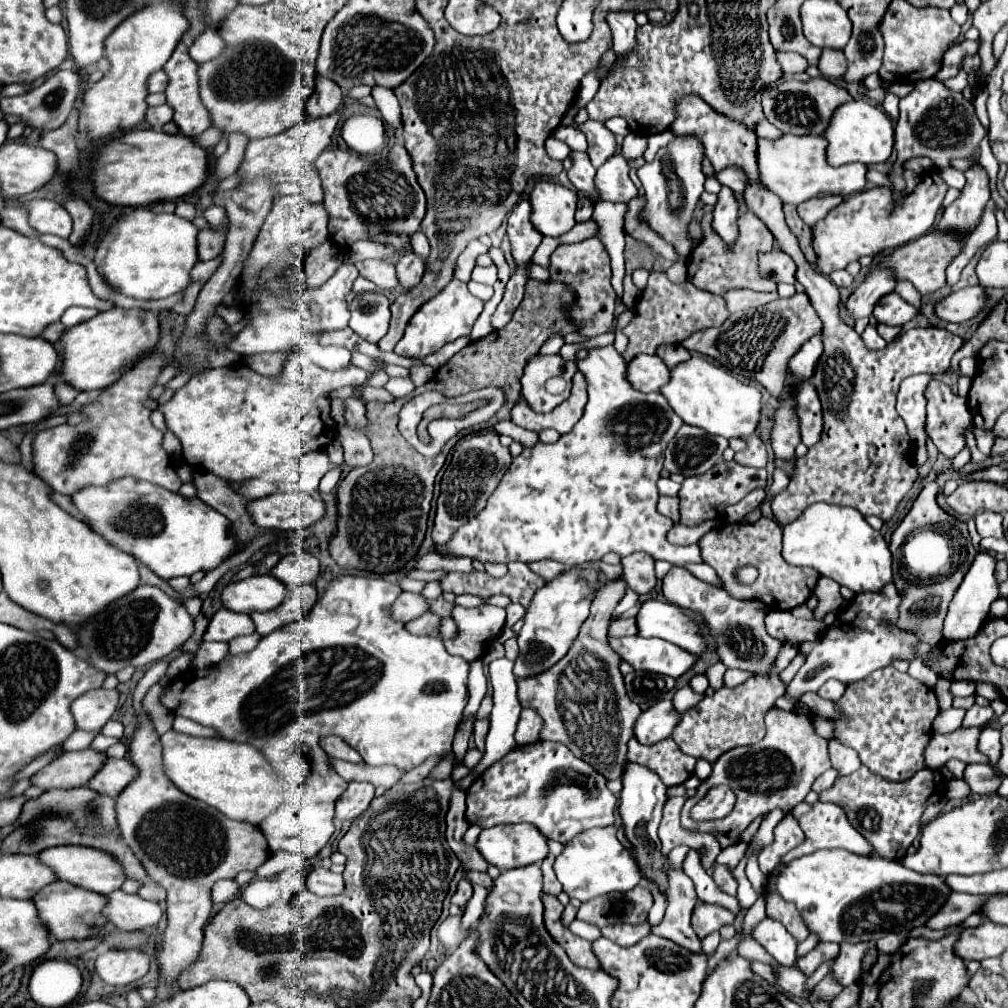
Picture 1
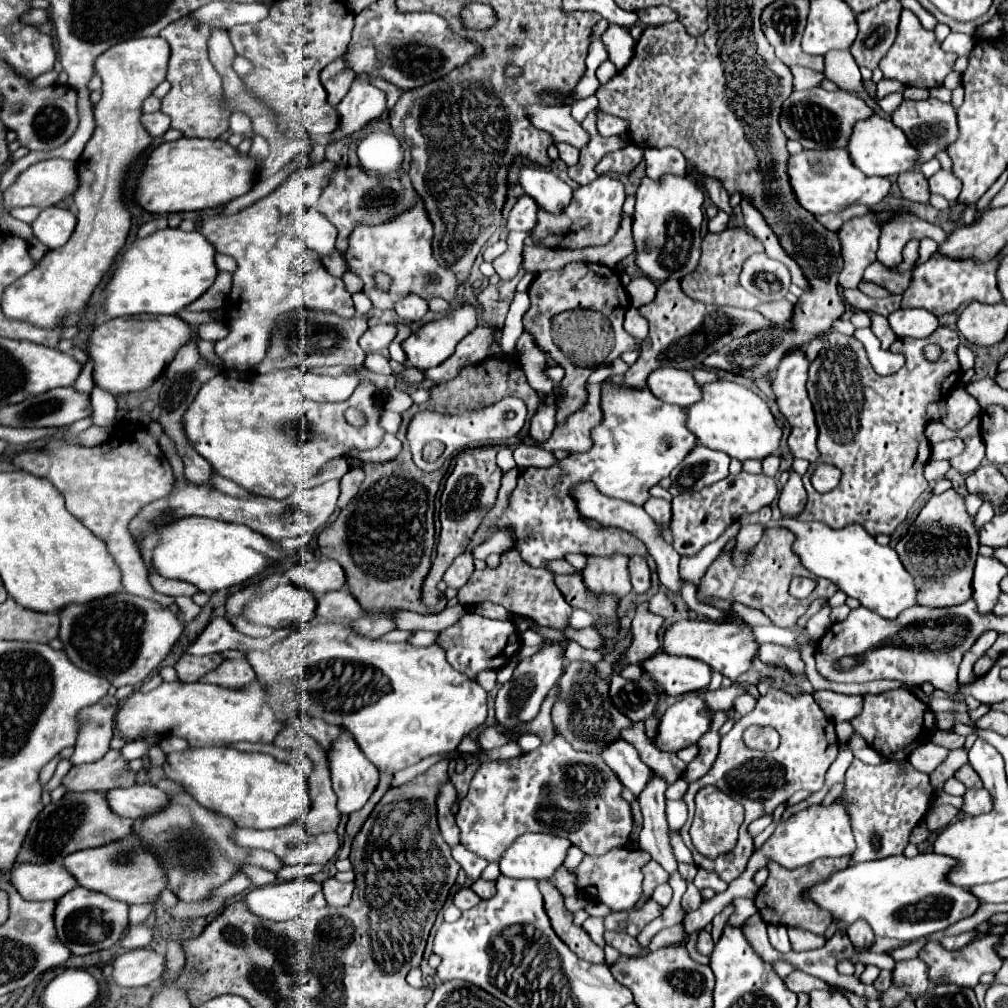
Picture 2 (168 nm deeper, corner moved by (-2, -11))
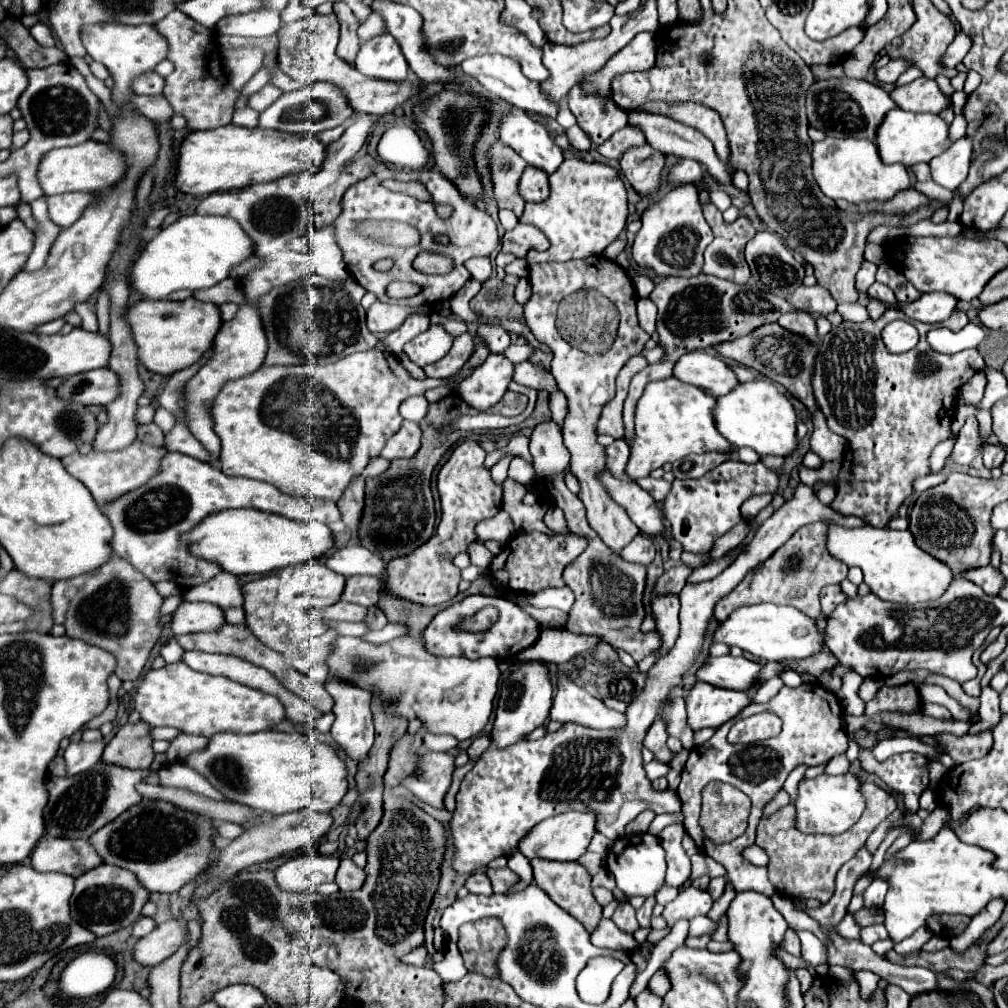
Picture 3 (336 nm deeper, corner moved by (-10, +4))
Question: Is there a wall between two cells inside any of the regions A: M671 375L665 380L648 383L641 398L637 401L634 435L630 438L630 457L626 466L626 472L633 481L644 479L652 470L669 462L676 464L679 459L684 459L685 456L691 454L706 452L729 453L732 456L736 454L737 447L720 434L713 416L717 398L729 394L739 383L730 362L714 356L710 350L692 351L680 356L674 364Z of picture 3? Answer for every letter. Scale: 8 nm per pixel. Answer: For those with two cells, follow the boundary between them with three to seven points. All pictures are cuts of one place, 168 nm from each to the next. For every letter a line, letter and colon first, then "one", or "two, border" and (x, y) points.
A: two, border (672, 376), (685, 383), (695, 385), (716, 398)

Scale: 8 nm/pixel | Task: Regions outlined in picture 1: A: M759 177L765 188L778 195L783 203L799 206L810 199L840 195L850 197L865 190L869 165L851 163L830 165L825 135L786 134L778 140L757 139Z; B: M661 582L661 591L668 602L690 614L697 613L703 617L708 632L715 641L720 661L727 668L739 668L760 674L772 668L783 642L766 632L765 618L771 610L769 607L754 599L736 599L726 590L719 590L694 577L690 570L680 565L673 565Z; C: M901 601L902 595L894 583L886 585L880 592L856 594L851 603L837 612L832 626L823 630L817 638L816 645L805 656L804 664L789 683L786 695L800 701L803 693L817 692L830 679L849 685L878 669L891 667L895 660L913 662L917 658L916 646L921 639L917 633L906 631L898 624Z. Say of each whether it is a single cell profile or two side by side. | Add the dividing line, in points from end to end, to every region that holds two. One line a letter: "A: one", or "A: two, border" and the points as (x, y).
A: one
B: one
C: one

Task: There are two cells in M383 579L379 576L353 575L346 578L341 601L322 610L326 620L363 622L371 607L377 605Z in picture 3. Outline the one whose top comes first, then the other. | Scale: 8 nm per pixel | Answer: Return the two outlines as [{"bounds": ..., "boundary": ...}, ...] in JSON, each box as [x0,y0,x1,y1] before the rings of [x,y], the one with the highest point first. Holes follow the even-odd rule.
[{"bounds":[341,575,383,609],"boundary":[[[353,575],[346,578],[341,601],[370,609],[377,605],[383,579],[379,576]]]},{"bounds":[322,601,368,622],"boundary":[[[339,601],[332,606],[328,606],[328,608],[324,608],[322,616],[326,620],[335,620],[336,622],[363,622],[368,610],[368,608],[359,606],[359,604]]]}]

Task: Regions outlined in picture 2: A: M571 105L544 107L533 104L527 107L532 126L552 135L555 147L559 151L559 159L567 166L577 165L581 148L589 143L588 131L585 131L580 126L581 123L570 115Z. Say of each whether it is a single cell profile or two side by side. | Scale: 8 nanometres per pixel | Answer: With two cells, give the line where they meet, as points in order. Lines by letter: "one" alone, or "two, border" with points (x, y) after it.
A: two, border (555, 142), (564, 141), (580, 149)

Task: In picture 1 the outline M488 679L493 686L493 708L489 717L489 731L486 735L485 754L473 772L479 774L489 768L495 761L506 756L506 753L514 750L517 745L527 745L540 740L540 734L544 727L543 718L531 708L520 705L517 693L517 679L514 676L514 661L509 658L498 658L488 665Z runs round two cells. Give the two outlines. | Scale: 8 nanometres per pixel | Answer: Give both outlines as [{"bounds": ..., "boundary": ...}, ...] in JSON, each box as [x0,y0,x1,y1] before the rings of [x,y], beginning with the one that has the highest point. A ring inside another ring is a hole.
[{"bounds":[473,658,522,774],"boundary":[[[498,658],[490,662],[488,665],[488,679],[493,686],[493,708],[489,717],[489,731],[486,735],[485,754],[478,764],[473,768],[473,772],[479,774],[489,768],[495,761],[506,756],[506,753],[514,750],[517,744],[515,741],[515,733],[522,710],[520,700],[517,693],[517,679],[514,676],[514,661],[509,658]]]},{"bounds":[515,707,543,746],"boundary":[[[522,707],[515,733],[516,744],[524,746],[537,742],[537,740],[540,740],[543,727],[543,718],[535,710]]]}]

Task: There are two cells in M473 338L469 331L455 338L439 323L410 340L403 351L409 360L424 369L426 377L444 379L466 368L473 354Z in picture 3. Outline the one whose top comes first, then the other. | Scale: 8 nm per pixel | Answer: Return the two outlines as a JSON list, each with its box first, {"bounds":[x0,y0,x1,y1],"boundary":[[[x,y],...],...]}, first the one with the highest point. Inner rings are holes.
[{"bounds":[403,323,455,368],"boundary":[[[439,323],[431,325],[428,330],[410,340],[404,345],[403,351],[409,360],[423,368],[444,358],[450,351],[454,339],[455,336],[446,332],[443,325]]]},{"bounds":[423,331,474,379],"boundary":[[[469,331],[457,336],[444,358],[423,367],[426,377],[444,379],[444,377],[456,375],[459,370],[466,368],[469,358],[473,354],[473,338],[474,334]]]}]

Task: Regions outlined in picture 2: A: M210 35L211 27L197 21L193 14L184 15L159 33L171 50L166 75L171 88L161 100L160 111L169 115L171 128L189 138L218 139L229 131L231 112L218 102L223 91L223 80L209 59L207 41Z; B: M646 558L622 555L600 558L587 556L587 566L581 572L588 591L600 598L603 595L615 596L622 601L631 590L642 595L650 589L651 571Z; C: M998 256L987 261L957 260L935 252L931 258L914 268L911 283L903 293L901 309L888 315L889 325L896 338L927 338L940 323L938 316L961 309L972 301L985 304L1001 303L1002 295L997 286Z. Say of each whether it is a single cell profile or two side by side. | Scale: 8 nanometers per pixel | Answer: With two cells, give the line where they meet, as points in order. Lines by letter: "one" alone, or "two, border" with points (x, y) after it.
A: one
B: two, border (629, 558), (627, 570), (633, 589)
C: two, border (901, 308), (921, 307), (937, 316)

